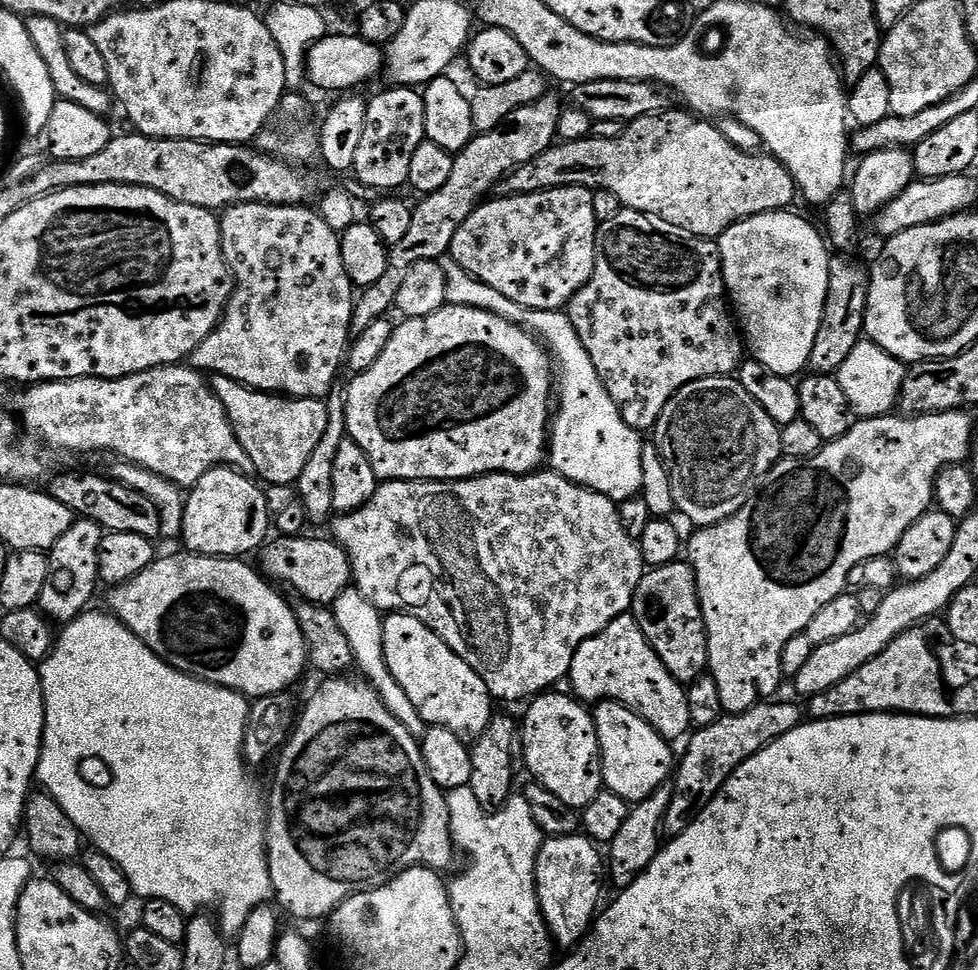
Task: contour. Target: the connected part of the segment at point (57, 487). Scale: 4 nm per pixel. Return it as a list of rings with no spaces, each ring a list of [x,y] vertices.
[[[80,472],[77,476],[64,476],[47,487],[49,494],[58,498],[62,506],[70,506],[77,517],[98,522],[108,532],[125,532],[126,534],[142,534],[149,538],[160,536],[160,518],[158,506],[146,498],[146,494],[138,494],[138,490],[130,490],[124,484],[109,478],[107,475],[95,476],[92,472]]]

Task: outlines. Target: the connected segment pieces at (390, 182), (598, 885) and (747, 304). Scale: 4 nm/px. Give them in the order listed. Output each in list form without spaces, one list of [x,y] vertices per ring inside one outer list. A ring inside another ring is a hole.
[[[388,86],[385,92],[368,100],[366,130],[362,130],[358,154],[354,154],[351,167],[356,172],[355,179],[368,190],[400,190],[396,188],[408,184],[410,158],[414,158],[414,150],[418,150],[425,138],[423,95],[412,86]]]
[[[583,834],[553,836],[540,845],[536,859],[536,889],[548,931],[557,945],[571,950],[592,931],[601,911],[600,891],[606,884],[606,860],[596,841]]]
[[[781,210],[751,216],[731,224],[718,237],[724,287],[751,359],[762,362],[766,370],[774,370],[774,374],[789,378],[799,377],[808,368],[810,352],[814,350],[814,342],[822,326],[832,261],[825,233],[794,213],[792,210]]]

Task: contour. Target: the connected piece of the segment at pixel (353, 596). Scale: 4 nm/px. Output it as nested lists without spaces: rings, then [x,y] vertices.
[[[349,590],[338,597],[334,611],[338,626],[345,628],[350,638],[350,646],[356,655],[355,667],[358,672],[360,668],[361,672],[359,675],[376,689],[386,710],[390,710],[390,714],[394,714],[394,718],[398,718],[398,722],[402,722],[402,726],[406,726],[406,730],[410,730],[412,736],[423,737],[426,725],[422,714],[418,714],[414,702],[410,702],[410,698],[406,698],[406,690],[402,690],[402,686],[398,686],[394,674],[390,674],[390,666],[386,666],[384,661],[384,616],[380,609],[375,608],[362,593]]]

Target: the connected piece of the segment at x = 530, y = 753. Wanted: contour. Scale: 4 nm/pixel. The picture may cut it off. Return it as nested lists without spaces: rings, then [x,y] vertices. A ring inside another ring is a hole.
[[[549,690],[535,697],[527,705],[529,708],[524,720],[522,716],[524,764],[536,775],[533,777],[538,783],[558,794],[566,806],[583,810],[604,788],[600,739],[593,713],[589,709],[587,712],[584,709],[587,707],[579,699],[556,691],[560,690]]]

